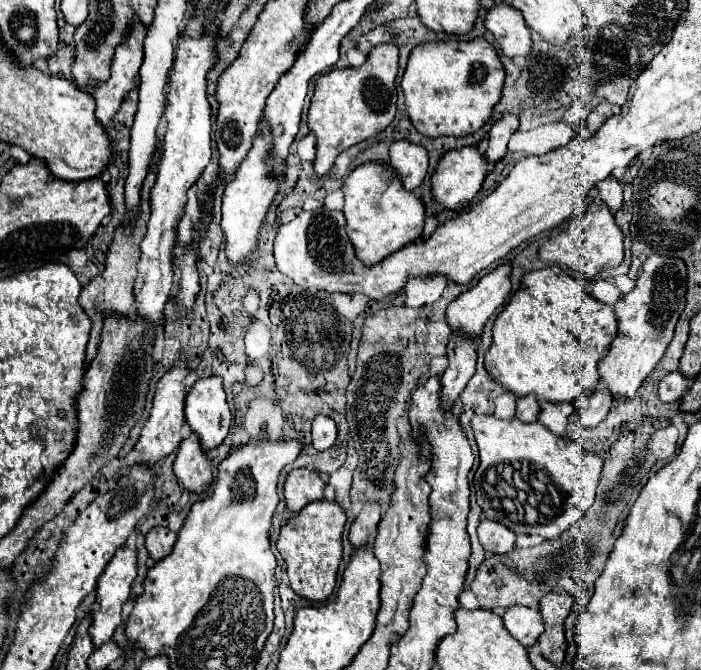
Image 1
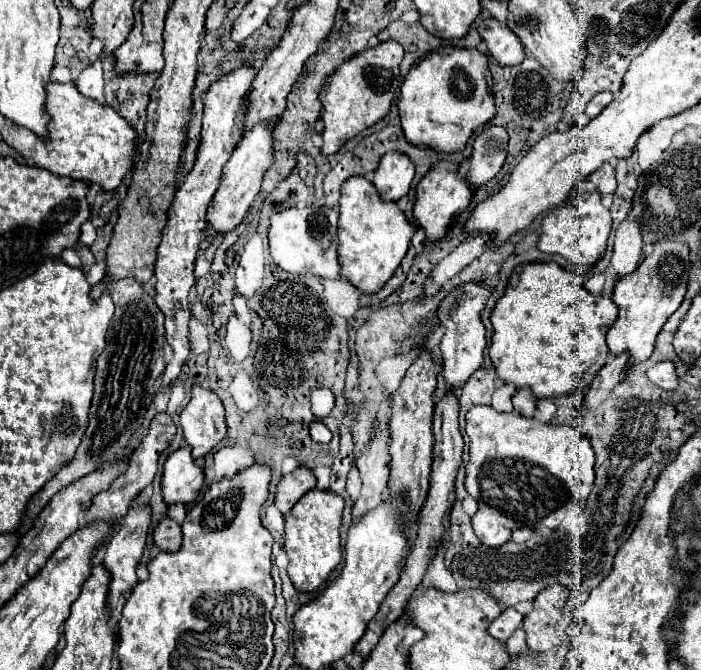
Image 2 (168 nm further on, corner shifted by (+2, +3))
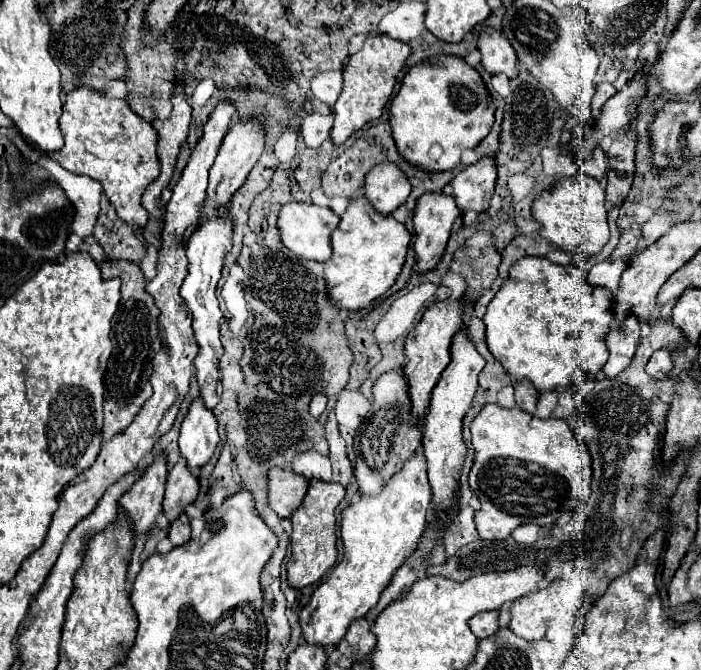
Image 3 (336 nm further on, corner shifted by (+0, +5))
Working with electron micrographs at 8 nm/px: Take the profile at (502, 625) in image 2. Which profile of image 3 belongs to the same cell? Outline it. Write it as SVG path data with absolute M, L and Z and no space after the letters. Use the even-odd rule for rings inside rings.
M486 611L486 613L478 613L476 617L470 619L470 629L478 639L486 639L492 633L496 633L500 629L498 625L498 611Z

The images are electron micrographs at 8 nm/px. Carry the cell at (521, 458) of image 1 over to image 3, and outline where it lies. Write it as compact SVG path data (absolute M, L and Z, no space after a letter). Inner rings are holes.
M484 405L472 421L470 431L474 447L474 465L468 475L468 483L482 503L482 507L474 516L480 539L508 539L510 533L524 523L552 525L562 513L572 511L580 505L572 491L572 479L592 481L592 457L588 455L588 449L576 439L564 419L538 419L536 415L528 415L518 407L504 409L500 405Z

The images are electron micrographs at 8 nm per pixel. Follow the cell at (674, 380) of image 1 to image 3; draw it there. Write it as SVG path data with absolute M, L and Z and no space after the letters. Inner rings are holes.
M658 349L648 365L646 365L646 373L652 377L652 379L668 379L670 377L670 371L672 371L672 355L668 349Z

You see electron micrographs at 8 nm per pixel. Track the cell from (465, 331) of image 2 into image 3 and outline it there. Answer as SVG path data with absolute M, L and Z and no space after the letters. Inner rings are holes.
M464 325L452 339L450 345L450 357L452 361L442 371L440 381L436 383L428 407L428 415L424 419L424 455L428 461L428 481L432 487L432 503L434 509L452 511L454 515L458 511L458 479L460 469L466 457L466 445L462 441L462 417L472 405L472 397L478 387L478 373L484 369L486 361L476 351L474 343L468 341L468 327Z

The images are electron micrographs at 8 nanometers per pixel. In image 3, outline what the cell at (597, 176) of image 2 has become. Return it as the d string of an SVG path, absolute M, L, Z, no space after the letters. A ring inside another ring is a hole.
M598 147L594 149L592 159L584 161L580 167L584 173L560 179L550 191L544 191L542 197L532 203L532 217L542 225L540 235L548 239L552 245L564 251L596 255L608 243L608 237L610 237L608 235L608 213L604 207L604 189L598 183L606 177L608 159L604 151Z

